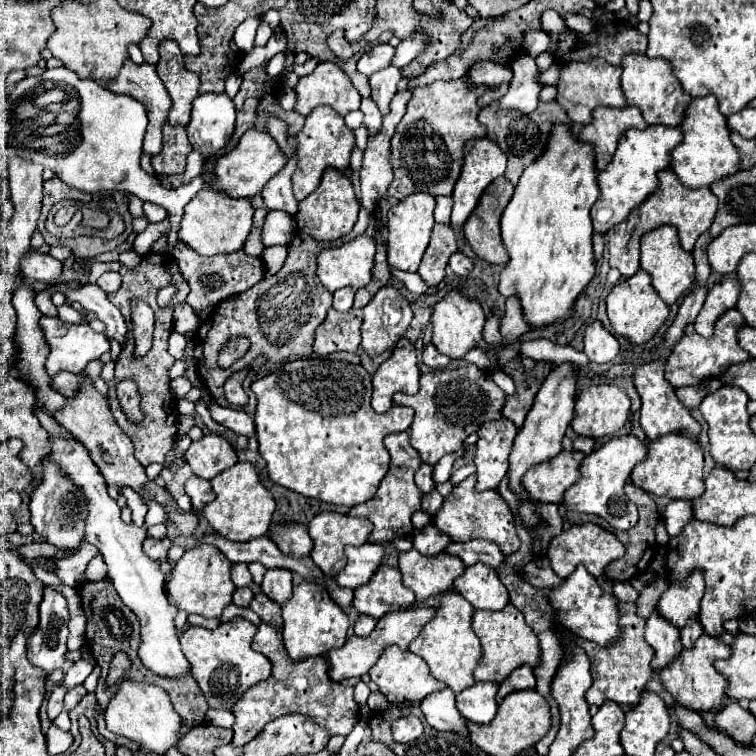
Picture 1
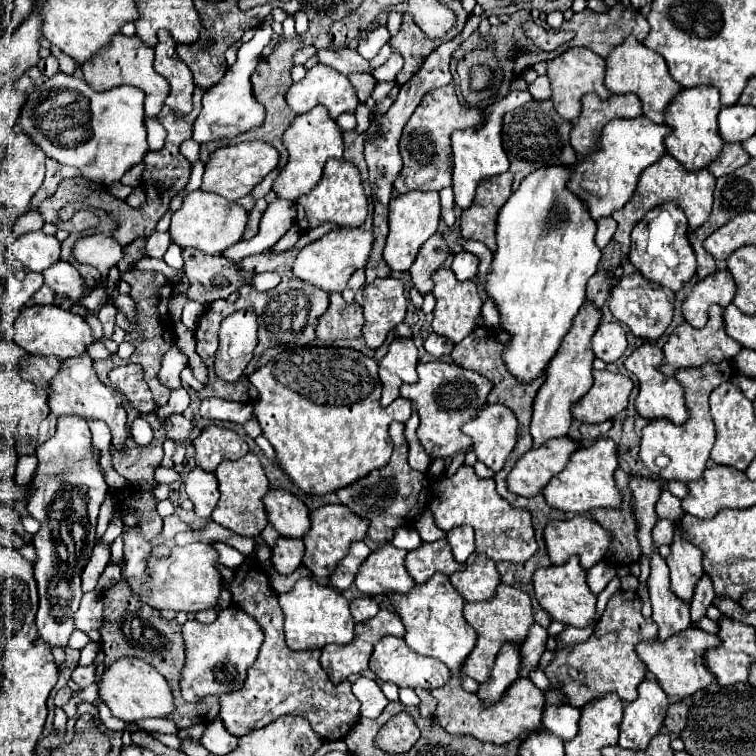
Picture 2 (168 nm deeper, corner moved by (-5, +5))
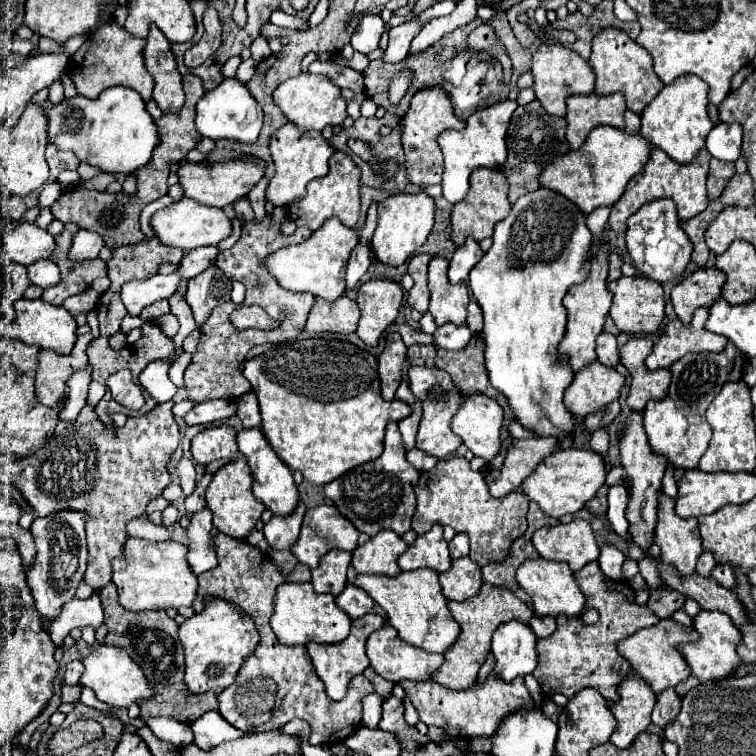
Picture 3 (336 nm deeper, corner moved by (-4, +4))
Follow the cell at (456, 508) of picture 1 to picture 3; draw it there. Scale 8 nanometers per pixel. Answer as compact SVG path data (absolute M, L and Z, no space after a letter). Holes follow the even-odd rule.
M459 456L439 460L431 470L421 472L415 494L417 510L411 522L413 532L425 534L435 522L441 522L443 526L451 526L455 532L467 534L471 540L469 556L479 566L485 566L489 562L503 562L509 554L511 544L527 530L525 516L529 508L529 498L519 490L509 492L509 496L505 498L493 498L481 472L473 472L469 468L469 462Z

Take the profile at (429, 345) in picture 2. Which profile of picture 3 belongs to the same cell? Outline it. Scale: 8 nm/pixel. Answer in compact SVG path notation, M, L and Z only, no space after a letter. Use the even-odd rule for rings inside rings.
M447 322L445 326L439 326L433 334L435 338L435 346L437 348L449 348L449 350L459 350L463 348L469 338L471 338L471 330L467 326L453 326L451 322Z

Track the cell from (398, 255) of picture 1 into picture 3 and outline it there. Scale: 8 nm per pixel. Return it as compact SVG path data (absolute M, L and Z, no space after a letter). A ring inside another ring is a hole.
M425 192L417 194L393 194L377 206L377 228L373 232L371 244L375 258L387 266L401 266L415 250L427 240L435 222L435 202Z

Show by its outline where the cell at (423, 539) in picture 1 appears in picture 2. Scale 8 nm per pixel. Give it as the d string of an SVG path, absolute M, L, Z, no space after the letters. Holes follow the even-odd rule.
M454 527L446 533L446 541L452 547L454 559L458 563L464 563L468 559L468 555L474 553L474 529L470 527Z

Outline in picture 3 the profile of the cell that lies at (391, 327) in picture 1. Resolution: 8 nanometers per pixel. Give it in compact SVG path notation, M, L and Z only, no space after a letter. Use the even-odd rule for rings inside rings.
M369 280L357 292L357 304L361 310L357 336L377 346L383 330L397 318L403 300L401 284L393 280Z

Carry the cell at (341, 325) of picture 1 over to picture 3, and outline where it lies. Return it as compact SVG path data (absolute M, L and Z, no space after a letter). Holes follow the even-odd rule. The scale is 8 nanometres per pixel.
M341 296L335 302L315 298L315 304L309 312L303 330L309 334L321 334L321 332L351 334L357 330L357 320L359 320L359 306L347 296Z

